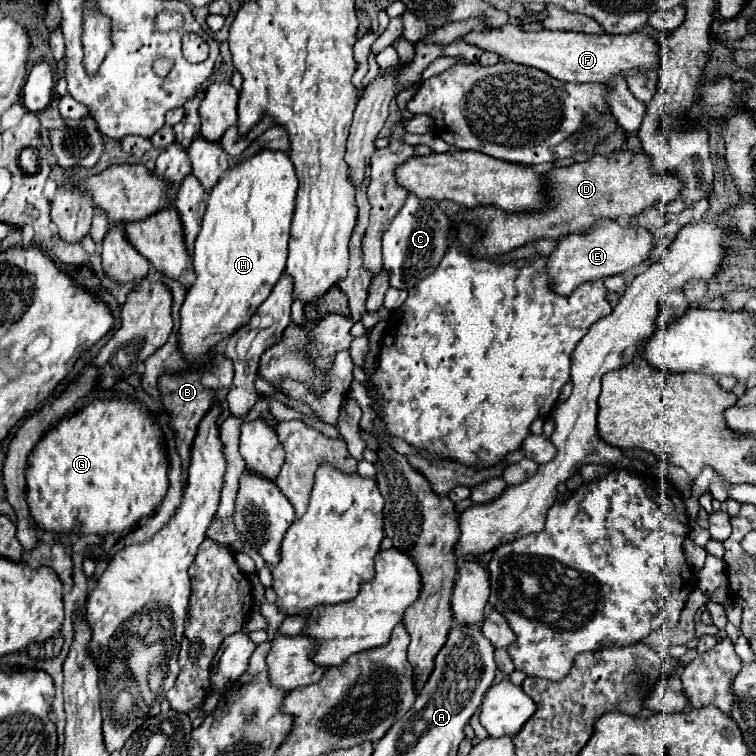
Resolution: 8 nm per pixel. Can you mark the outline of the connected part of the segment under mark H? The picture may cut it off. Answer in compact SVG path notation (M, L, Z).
M262 148L260 152L240 160L234 164L210 190L206 214L196 236L194 248L194 272L196 280L188 288L186 300L180 310L180 348L190 362L196 362L208 356L214 346L230 336L238 326L244 326L256 308L268 298L270 290L282 276L286 268L288 256L288 238L290 238L290 222L296 206L296 192L298 192L298 178L294 172L292 160L288 160L286 152Z

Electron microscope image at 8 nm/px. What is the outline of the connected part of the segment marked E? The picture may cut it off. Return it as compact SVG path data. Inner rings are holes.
M596 220L596 224L582 234L568 234L560 238L558 248L550 254L550 280L554 292L568 296L588 280L608 278L636 270L652 254L656 240L652 230L640 226L620 226L616 220Z

